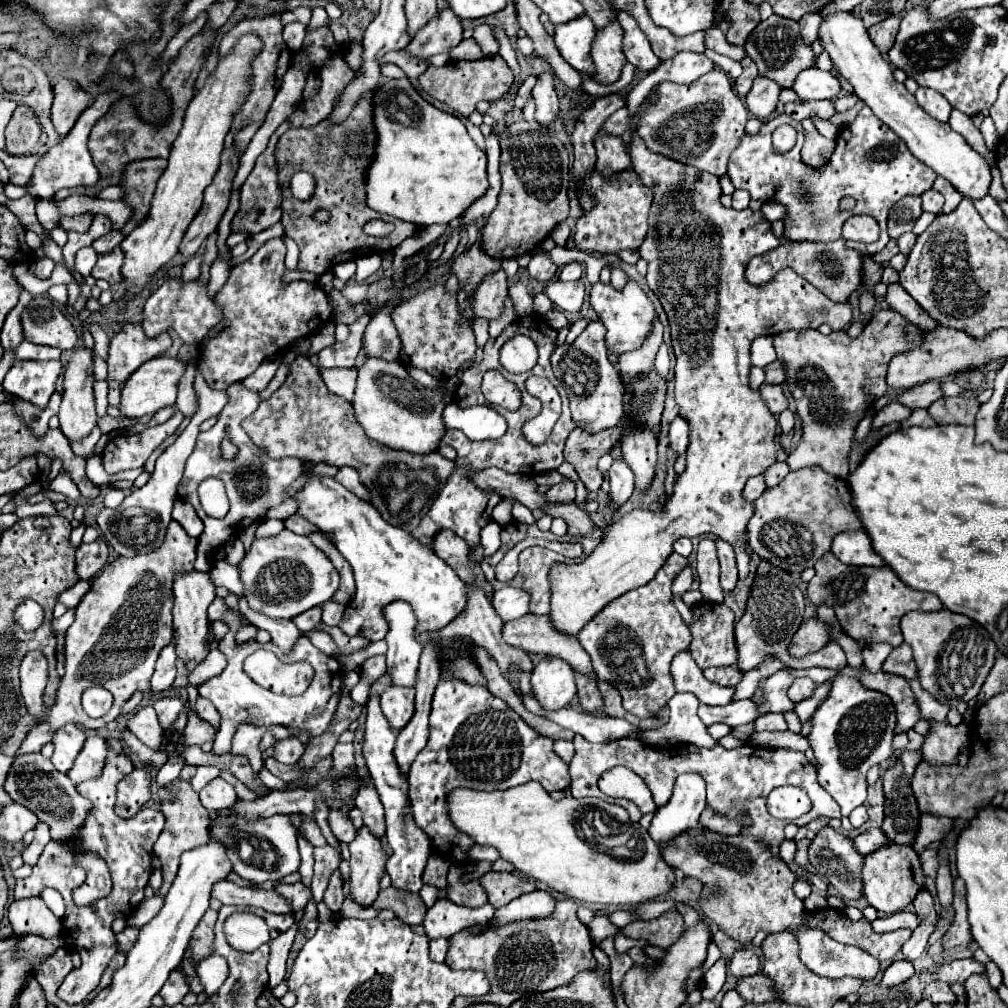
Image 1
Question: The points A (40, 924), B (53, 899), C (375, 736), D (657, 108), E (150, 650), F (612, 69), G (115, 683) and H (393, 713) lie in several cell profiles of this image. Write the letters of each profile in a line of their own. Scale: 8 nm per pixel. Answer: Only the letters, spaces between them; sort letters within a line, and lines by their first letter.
A
B
C
D
E G
F
H

